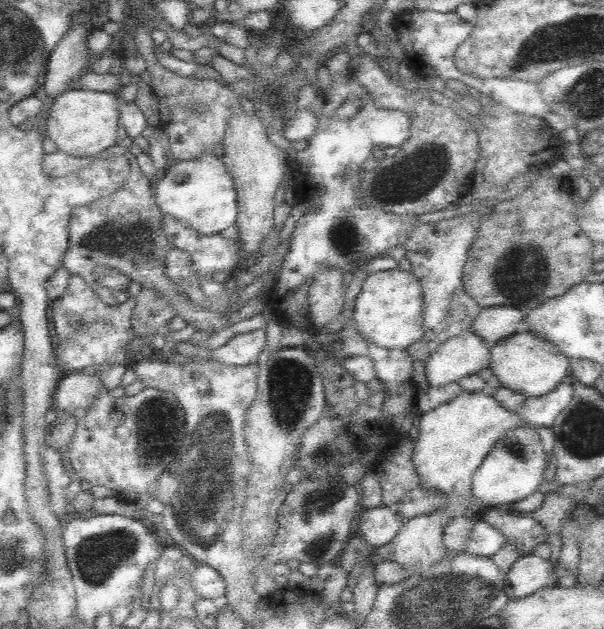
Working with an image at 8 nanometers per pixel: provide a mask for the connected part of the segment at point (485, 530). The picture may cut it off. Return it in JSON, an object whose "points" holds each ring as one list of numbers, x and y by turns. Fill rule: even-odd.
{"points":[[476,519,474,529,470,533,468,541,466,541,466,549,464,551,450,550,450,553,468,552,477,556,491,557,498,549,502,549,506,543,509,543,509,541,504,534,494,529,483,519]]}

